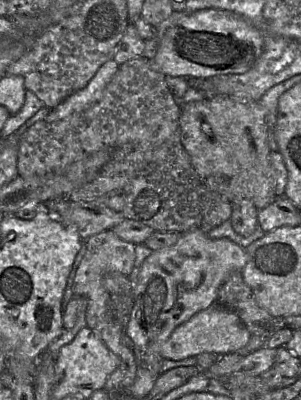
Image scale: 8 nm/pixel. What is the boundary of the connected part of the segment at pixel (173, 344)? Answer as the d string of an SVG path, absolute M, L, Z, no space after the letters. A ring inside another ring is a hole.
M217 302L210 307L194 314L189 320L177 326L169 338L160 347L159 353L163 359L180 361L189 357L208 352L221 356L239 352L251 337L239 316Z

